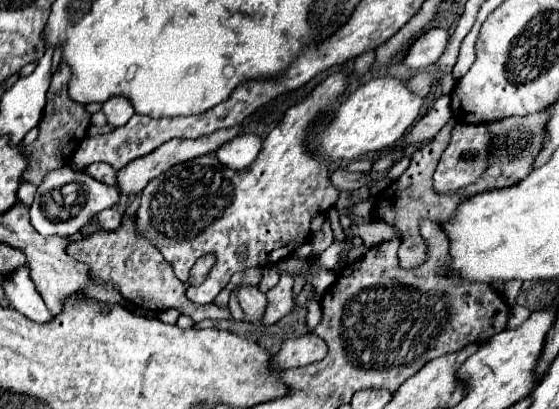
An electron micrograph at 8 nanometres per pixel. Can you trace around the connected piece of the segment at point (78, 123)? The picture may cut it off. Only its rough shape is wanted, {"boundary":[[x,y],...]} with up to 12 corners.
{"boundary":[[61,61],[23,179],[43,183],[87,137],[91,113],[67,93]]}

